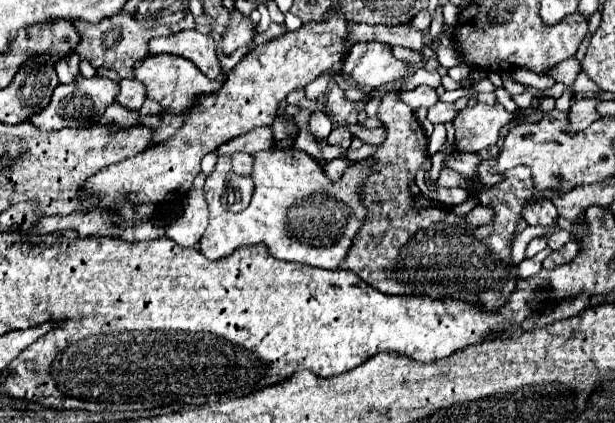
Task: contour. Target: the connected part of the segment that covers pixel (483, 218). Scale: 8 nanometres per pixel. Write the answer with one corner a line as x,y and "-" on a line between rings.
476,206
472,211
470,211
465,218
468,218
469,224
472,226
481,226
490,223
493,220
494,211
491,209
490,217
490,208

